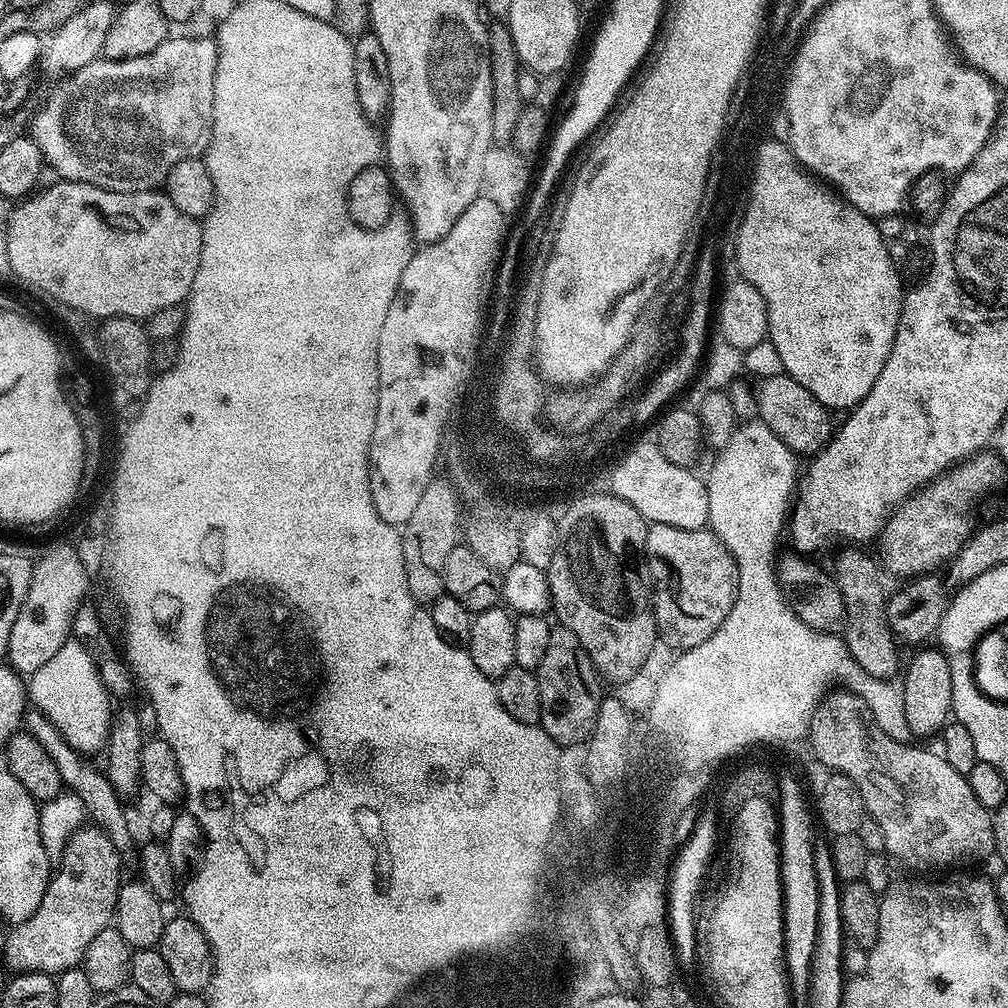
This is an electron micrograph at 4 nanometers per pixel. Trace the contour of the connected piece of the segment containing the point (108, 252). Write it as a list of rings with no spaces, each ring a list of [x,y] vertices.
[[[57,179],[56,184],[49,186],[45,192],[39,191],[31,198],[25,199],[20,209],[11,213],[15,221],[12,224],[12,237],[9,245],[12,254],[12,263],[16,265],[16,271],[25,276],[32,283],[39,284],[48,292],[53,292],[77,307],[88,309],[91,312],[111,313],[125,312],[132,315],[139,315],[145,312],[156,314],[158,310],[166,307],[183,305],[190,294],[190,286],[194,282],[194,274],[198,270],[200,261],[200,230],[201,221],[190,214],[182,214],[174,202],[163,191],[153,190],[151,192],[119,192],[118,190],[106,190],[102,186],[90,186],[86,182],[74,182],[73,180]]]

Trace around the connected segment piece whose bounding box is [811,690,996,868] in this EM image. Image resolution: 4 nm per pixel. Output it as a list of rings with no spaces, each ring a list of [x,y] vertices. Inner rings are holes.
[[[836,690],[820,706],[824,716],[812,731],[816,747],[828,761],[833,773],[847,778],[855,791],[862,794],[865,813],[882,826],[884,852],[893,861],[901,860],[912,868],[948,868],[951,864],[964,864],[967,860],[984,860],[996,851],[993,813],[970,790],[965,773],[954,770],[939,751],[927,752],[915,748],[915,743],[903,744],[892,740],[874,723],[868,701],[847,690]]]

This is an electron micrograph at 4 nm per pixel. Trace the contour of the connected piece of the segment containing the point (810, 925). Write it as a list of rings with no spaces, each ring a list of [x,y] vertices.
[[[784,840],[784,861],[780,863],[780,890],[782,908],[788,908],[788,922],[800,930],[800,938],[790,938],[788,960],[790,972],[794,974],[794,988],[798,1004],[808,999],[812,952],[816,949],[816,919],[818,918],[818,893],[816,892],[816,871],[812,865],[812,846],[814,840]]]

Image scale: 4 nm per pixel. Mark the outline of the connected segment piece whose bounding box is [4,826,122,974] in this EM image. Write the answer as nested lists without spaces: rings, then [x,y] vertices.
[[[81,826],[63,850],[58,860],[58,867],[52,873],[52,879],[46,886],[46,894],[42,894],[42,902],[38,902],[38,910],[26,918],[26,922],[15,925],[11,929],[8,941],[4,944],[4,960],[13,969],[13,973],[46,972],[59,974],[71,968],[81,967],[86,950],[104,928],[113,923],[116,914],[116,899],[122,883],[122,867],[114,846],[106,834],[95,826]]]

